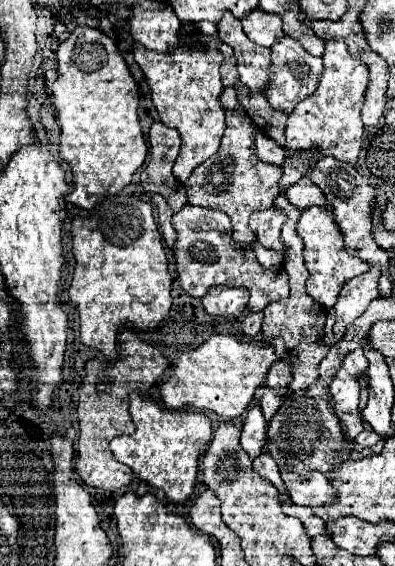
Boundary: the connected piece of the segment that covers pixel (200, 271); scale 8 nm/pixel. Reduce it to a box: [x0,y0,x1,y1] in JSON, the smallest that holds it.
[172,203,289,312]

